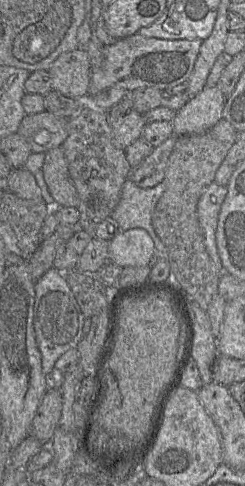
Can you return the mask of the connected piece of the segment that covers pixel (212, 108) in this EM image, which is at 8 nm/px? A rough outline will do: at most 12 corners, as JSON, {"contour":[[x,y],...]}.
{"contour":[[202,87],[175,113],[177,136],[224,119],[224,97]]}

